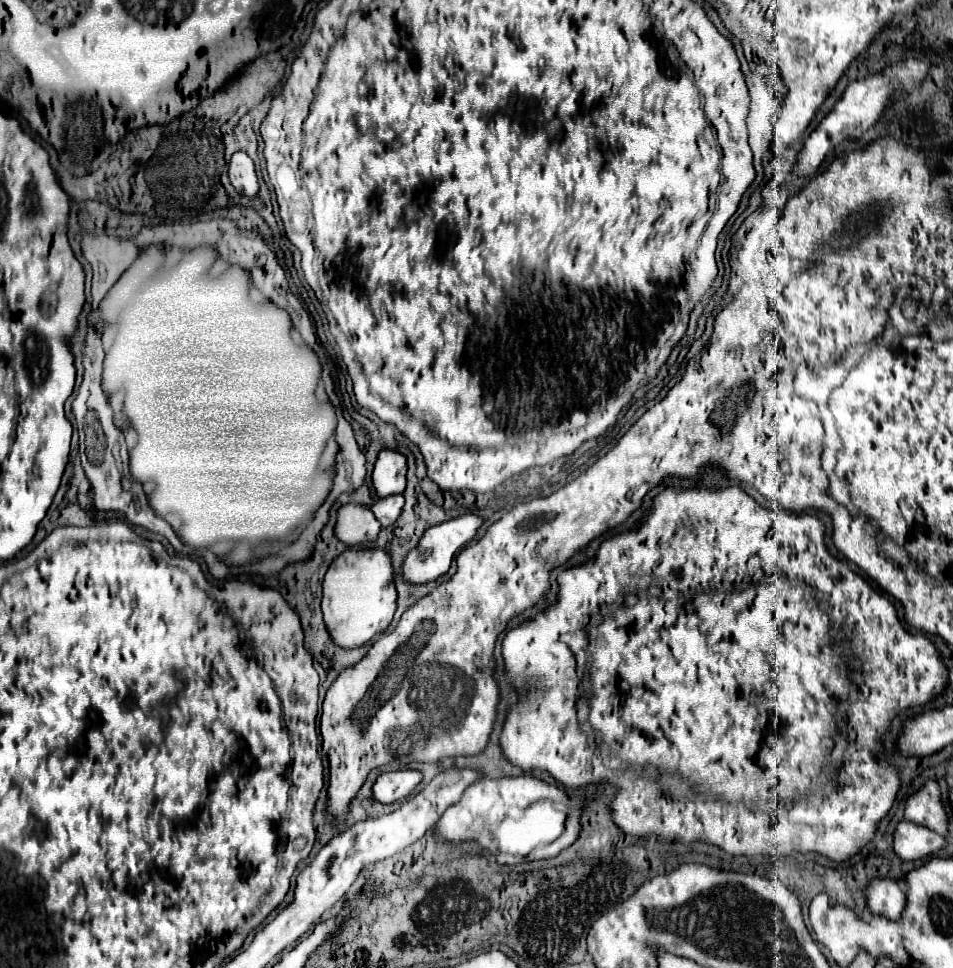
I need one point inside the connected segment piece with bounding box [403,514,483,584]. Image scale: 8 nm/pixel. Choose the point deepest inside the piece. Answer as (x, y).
(444, 541)

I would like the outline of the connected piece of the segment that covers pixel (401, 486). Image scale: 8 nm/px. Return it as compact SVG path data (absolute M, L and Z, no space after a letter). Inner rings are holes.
M383 448L377 456L371 476L377 496L385 498L389 494L401 494L405 490L405 472L407 472L405 456L395 450Z

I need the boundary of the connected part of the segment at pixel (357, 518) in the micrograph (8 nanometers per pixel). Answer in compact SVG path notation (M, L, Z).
M343 504L337 510L335 522L335 538L347 546L357 546L363 542L373 542L379 534L381 526L369 508L359 504Z

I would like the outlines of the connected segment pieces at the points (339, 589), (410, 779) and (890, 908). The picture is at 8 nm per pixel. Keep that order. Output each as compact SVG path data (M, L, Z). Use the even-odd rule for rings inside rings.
M383 548L345 550L339 554L323 580L323 618L337 646L357 648L373 636L383 634L397 608L397 588L393 582L391 556Z
M397 770L377 776L373 782L373 798L381 804L393 804L407 798L415 786L421 782L421 772L417 770Z
M881 876L871 878L863 890L863 896L873 914L899 918L899 914L903 912L903 902L905 902L903 888L899 888L899 884L891 878L881 878Z

